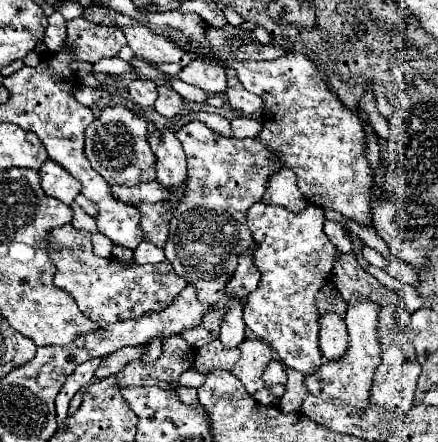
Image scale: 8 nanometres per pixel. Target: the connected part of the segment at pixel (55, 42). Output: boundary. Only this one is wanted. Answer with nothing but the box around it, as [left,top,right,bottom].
[43,12,66,52]

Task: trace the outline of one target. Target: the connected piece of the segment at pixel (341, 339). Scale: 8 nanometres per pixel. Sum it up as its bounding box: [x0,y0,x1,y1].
[320,314,348,360]

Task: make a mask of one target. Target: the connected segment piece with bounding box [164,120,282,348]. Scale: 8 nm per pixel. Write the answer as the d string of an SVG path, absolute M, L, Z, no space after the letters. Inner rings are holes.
M198 120L184 124L178 130L178 140L188 160L188 194L184 194L184 202L176 204L164 252L176 274L196 286L204 302L212 302L214 308L228 306L220 342L236 348L246 338L246 326L240 298L228 298L228 294L224 294L224 282L228 282L232 270L236 270L238 256L254 242L246 226L246 212L254 202L262 200L270 176L278 172L282 164L276 152L268 150L256 138L226 138Z

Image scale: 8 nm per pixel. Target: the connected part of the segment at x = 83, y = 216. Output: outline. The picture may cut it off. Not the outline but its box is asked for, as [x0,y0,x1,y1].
[70,202,96,232]

